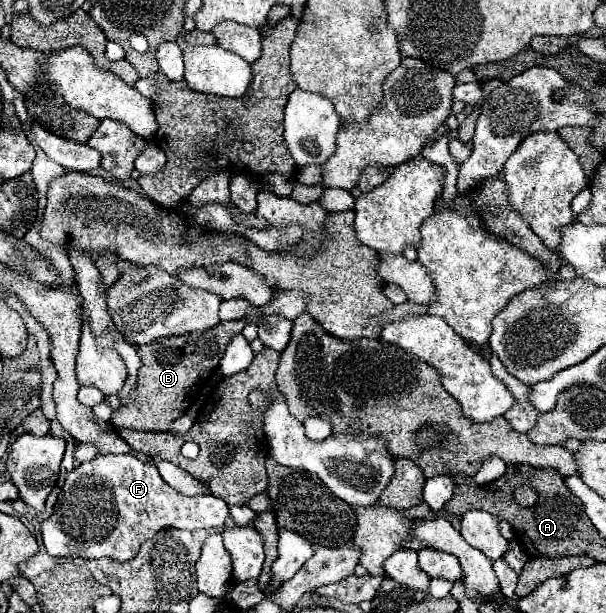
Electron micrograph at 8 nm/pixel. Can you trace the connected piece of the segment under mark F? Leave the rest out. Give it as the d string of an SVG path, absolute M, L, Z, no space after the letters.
M104 455L94 457L88 463L82 463L74 471L68 473L64 487L58 495L58 501L54 505L54 513L50 519L42 521L40 531L44 537L44 547L52 557L82 557L82 559L100 559L110 557L114 561L128 561L132 559L140 545L148 539L152 539L160 529L224 529L230 521L228 505L214 497L184 497L176 489L172 489L158 473L156 465L142 463L134 455Z

